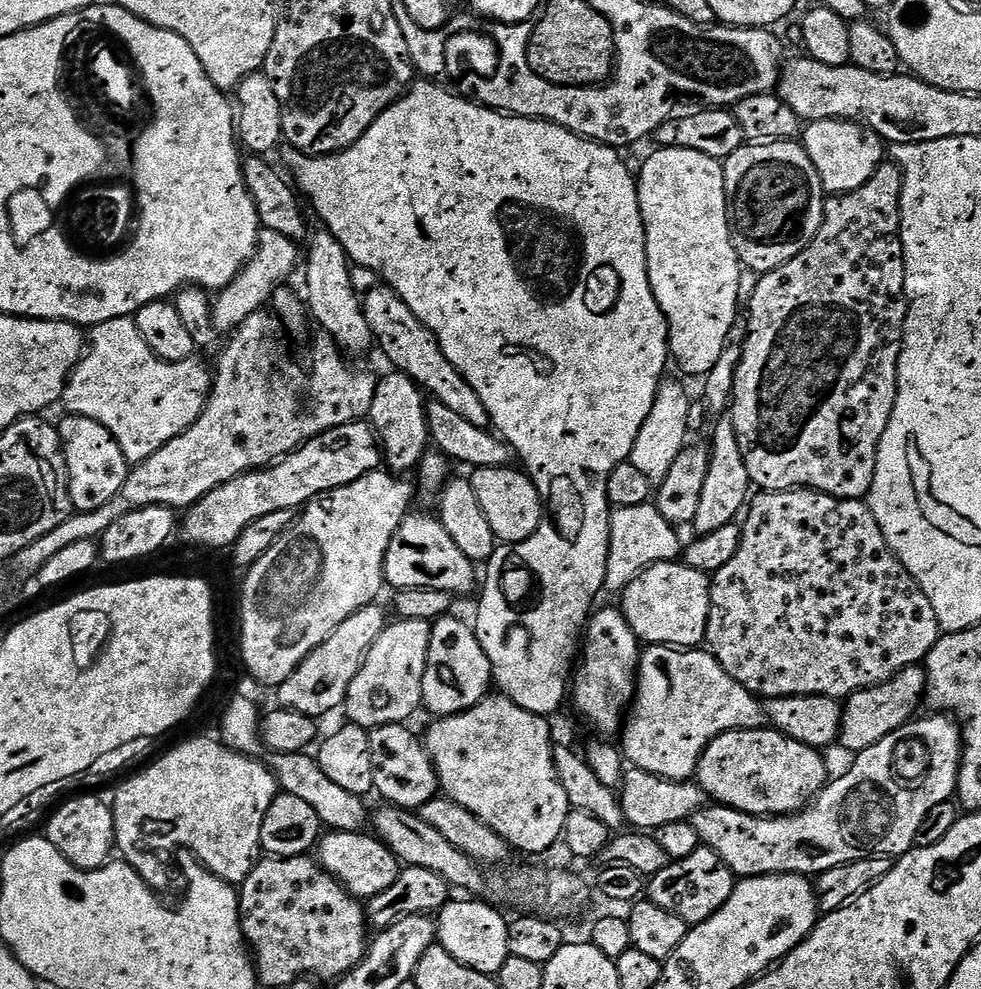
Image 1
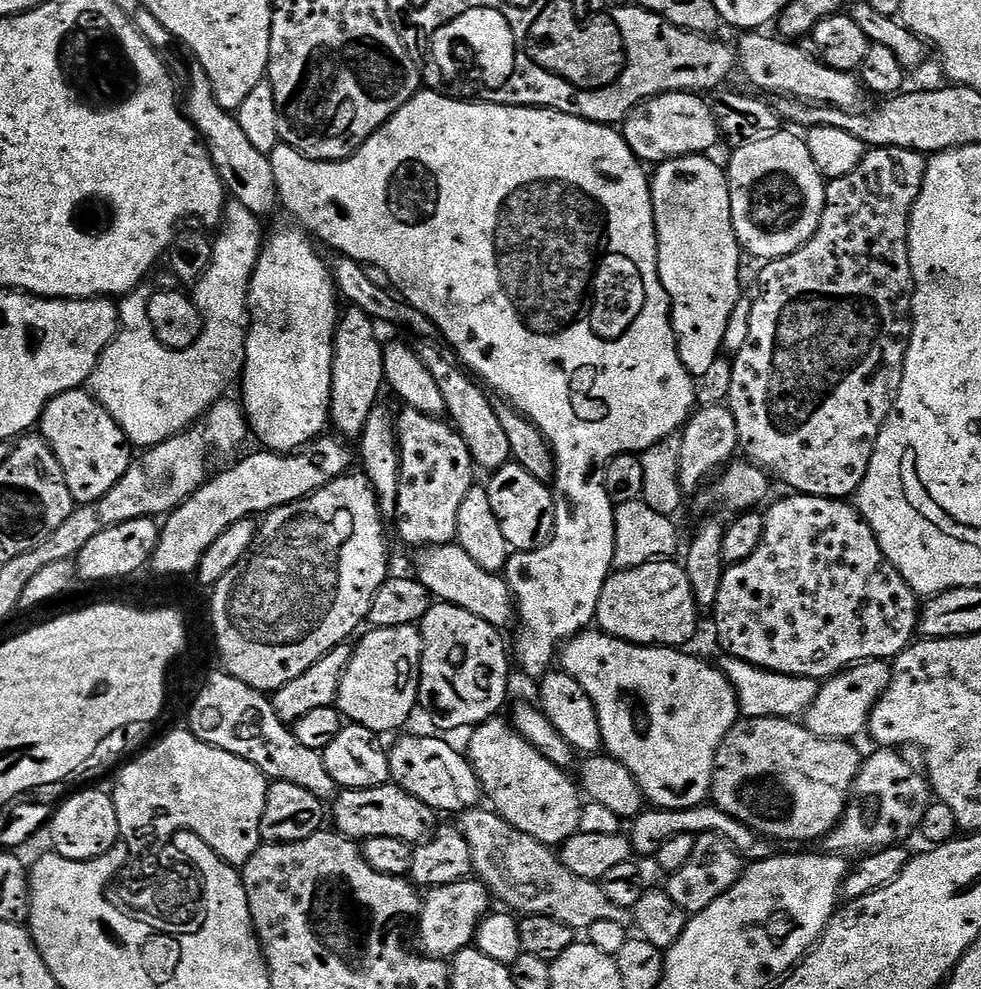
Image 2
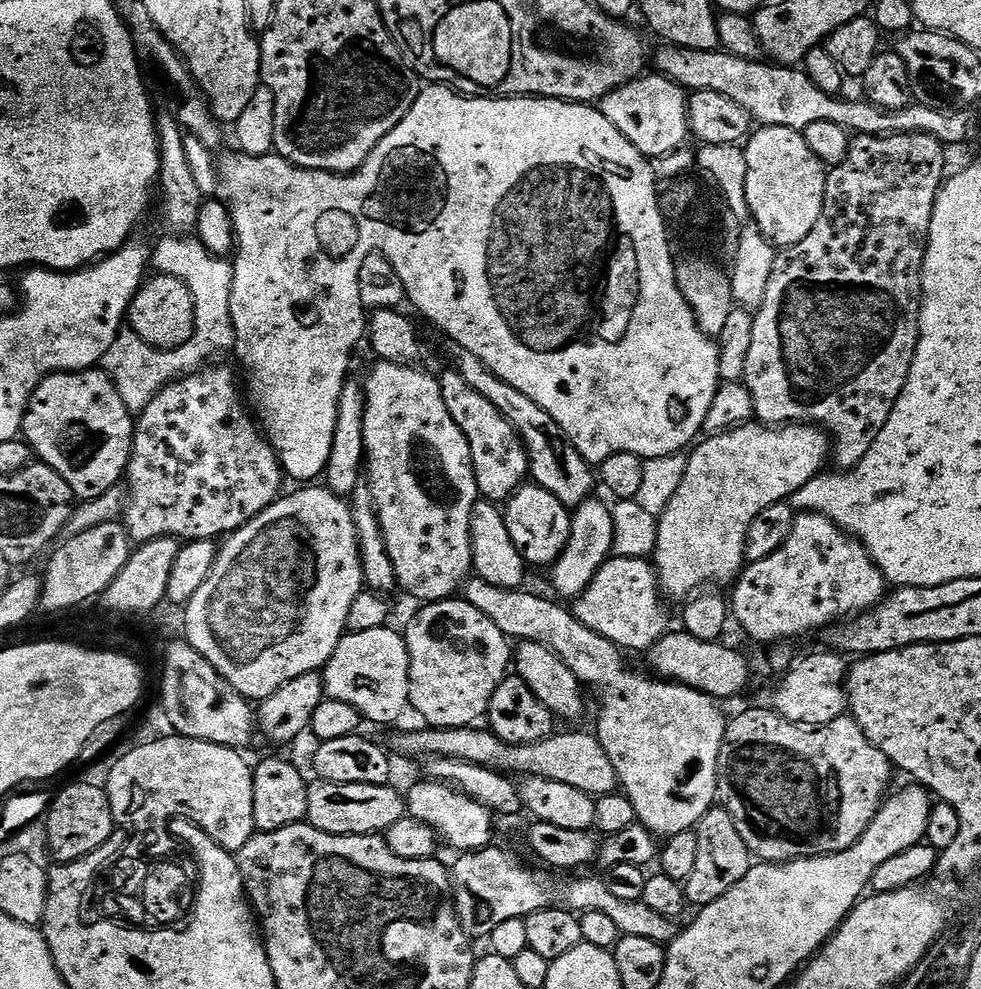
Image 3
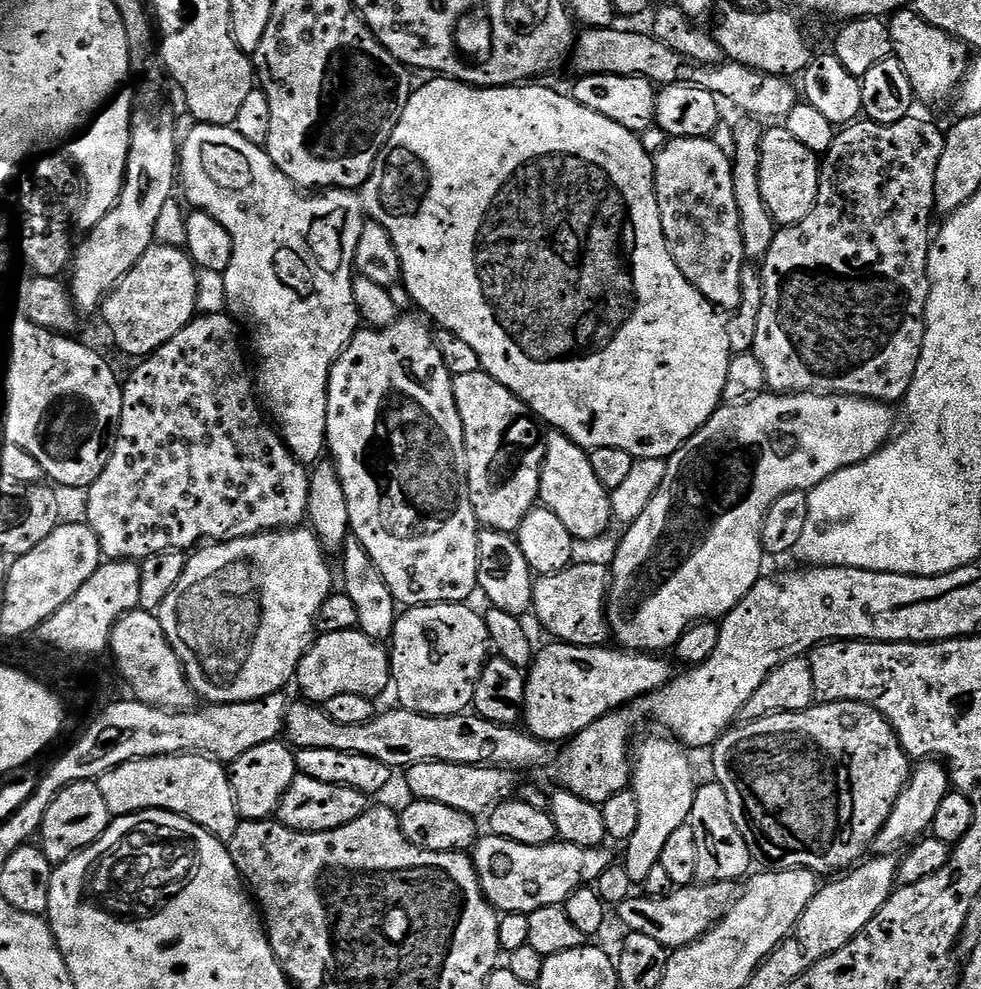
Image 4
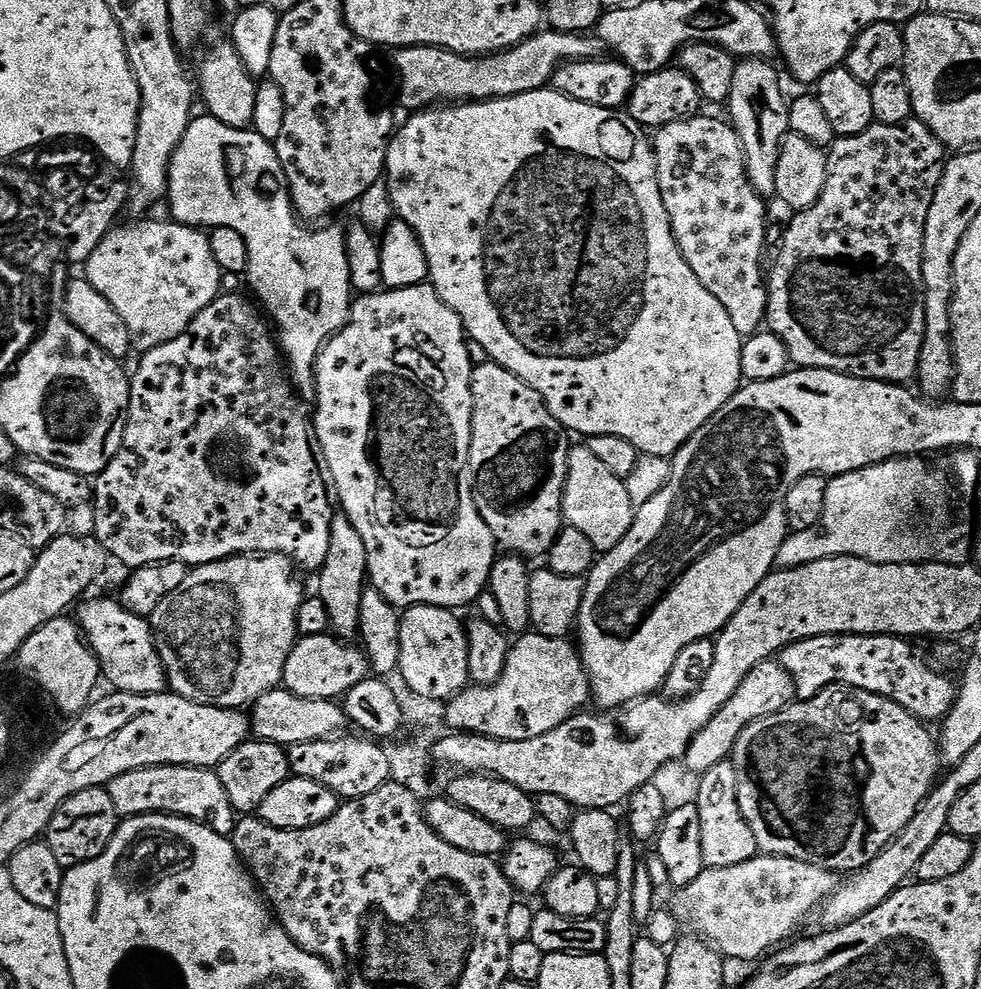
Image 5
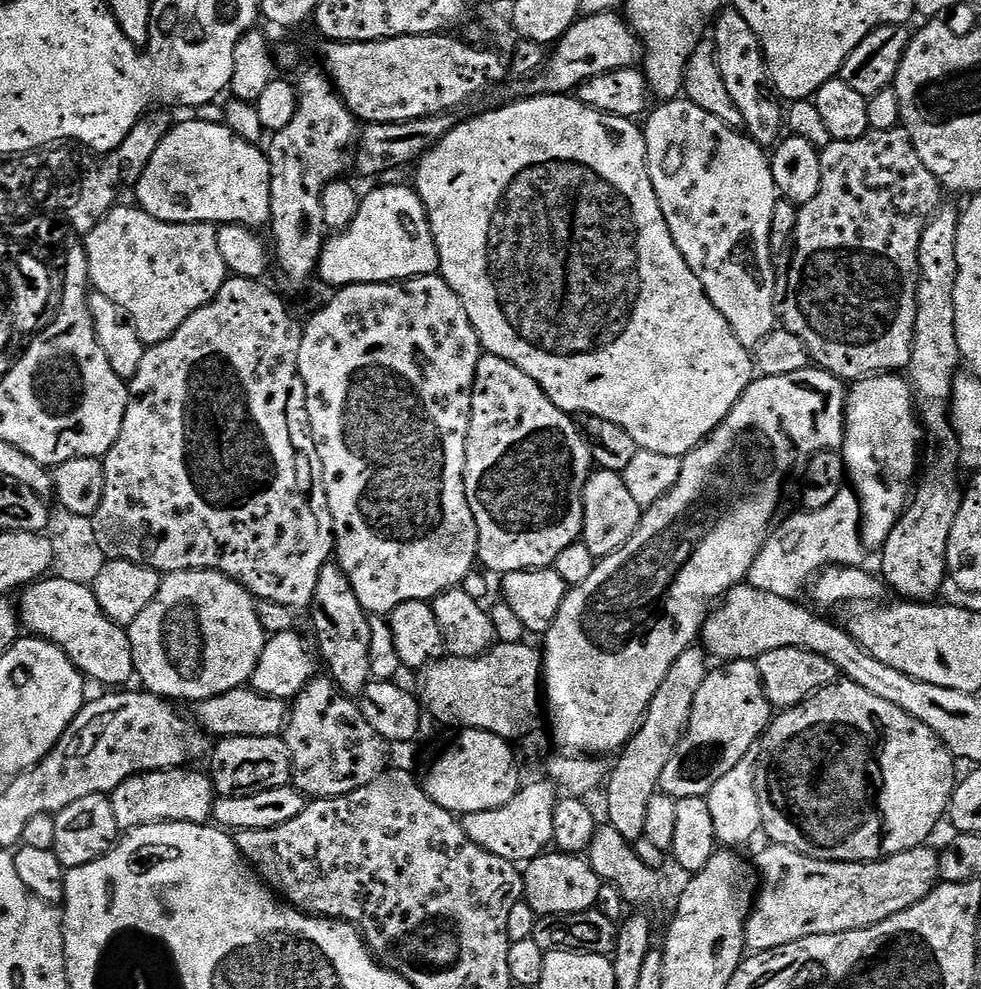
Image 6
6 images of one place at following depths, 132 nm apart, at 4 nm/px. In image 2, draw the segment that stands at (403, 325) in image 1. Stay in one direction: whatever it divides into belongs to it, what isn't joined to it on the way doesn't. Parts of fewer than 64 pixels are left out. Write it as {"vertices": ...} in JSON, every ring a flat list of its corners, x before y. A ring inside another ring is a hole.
{"vertices":[[424,342,419,345,418,351,438,390,442,390,447,419,466,442,473,465,477,469,485,468,485,473,494,473,512,460,510,441,506,439,506,430,502,430,502,422,498,422,496,404,488,401,489,393,455,359,447,360,436,346,435,343]]}

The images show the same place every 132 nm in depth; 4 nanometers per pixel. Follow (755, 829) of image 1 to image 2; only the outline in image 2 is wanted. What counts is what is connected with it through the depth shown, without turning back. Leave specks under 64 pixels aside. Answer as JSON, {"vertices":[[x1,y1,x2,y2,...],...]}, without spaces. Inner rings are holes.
{"vertices":[[876,750,876,753,872,757,865,759,860,765,860,773,857,774,856,780,852,784,852,794,848,798,848,805,844,810,838,823,834,825,831,832,824,837,822,844,829,853,832,854,849,854,848,852,856,852,855,854,867,854,870,852,876,851,878,848,890,848,896,845,899,845,901,842,904,842,904,839,907,838,911,832,915,833,920,827,922,822,922,814,926,814,930,803,930,785,926,779,925,773,923,771,916,772,916,768,908,760,903,760,901,753,896,750],[708,802,698,805,697,808,683,808,682,810,652,806,635,817,631,824,632,851,637,857,655,857,656,852,662,846,662,842,666,842,666,838,674,838,674,834,690,834,697,837,701,832,712,832,714,835,720,836,748,862,765,860,767,856,773,855,774,852,773,845,760,833,754,831,750,826,738,822,738,818,726,814,721,808]]}

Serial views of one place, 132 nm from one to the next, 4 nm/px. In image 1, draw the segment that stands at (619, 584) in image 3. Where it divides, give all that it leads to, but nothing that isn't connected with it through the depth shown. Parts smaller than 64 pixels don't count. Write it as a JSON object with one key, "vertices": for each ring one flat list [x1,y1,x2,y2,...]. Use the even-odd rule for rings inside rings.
{"vertices":[[669,562,650,566,641,576,634,578,634,582,630,582,630,586,626,586,619,597,621,600,618,601,618,607,626,622,630,622,630,630,634,630,634,634,645,645,696,650,705,643,708,634,711,597,712,582,709,573,694,570,683,562]]}

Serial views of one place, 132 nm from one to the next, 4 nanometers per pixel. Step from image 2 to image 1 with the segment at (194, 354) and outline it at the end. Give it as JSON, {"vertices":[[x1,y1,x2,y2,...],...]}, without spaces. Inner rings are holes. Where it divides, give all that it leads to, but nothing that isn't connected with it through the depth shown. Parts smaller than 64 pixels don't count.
{"vertices":[[264,228,260,234,260,241,256,243,256,252,241,272,236,275,236,280,230,282,227,288,219,289,217,298,212,304,213,322,221,333,228,334,246,322,255,312,261,311,264,304,273,299,277,288,285,283,284,280,297,268,302,260,302,252,298,249,297,241,286,238,286,234,278,234,274,230],[113,322,98,324,91,329,90,343,64,388,62,408,65,408,65,413,102,422,102,426,114,434,118,446,122,446,122,454,128,459,129,465,135,466,150,458,150,454,162,450,162,446,182,435,199,418,212,391,214,376,199,358,182,362,160,360,144,340,135,335,120,336,120,326]]}

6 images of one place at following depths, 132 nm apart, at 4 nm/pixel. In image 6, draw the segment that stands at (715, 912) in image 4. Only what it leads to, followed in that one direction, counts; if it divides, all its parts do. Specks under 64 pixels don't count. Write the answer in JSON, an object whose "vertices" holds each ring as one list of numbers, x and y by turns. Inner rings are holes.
{"vertices":[[769,843,767,847,768,848,762,849,756,856,756,868,758,871,764,872,764,884,762,880,758,888,758,895,755,897,752,905,752,912,748,915,748,924,744,928,744,943,747,951,752,954,757,952,768,952,772,948,786,946,795,940,810,938,818,934,838,934,846,930,869,928,878,922,882,922,886,918,890,918,894,914,898,914,902,910,906,910,910,906,914,906,918,902,922,902,922,898,926,898,926,894,930,894,940,880,940,852,937,851,937,849,932,849,932,846,911,848,902,854,885,856,883,860,869,860,863,864,842,862,841,860,819,860,818,858,810,858,806,854,798,854,798,850,790,850,790,846,782,846,781,844]]}

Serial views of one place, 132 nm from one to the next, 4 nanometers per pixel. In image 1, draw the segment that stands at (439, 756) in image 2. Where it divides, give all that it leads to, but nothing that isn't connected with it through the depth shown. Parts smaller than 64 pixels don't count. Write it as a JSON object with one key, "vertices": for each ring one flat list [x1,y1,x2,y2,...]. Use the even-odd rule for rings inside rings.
{"vertices":[[384,724,381,728,371,729,370,750,372,751,372,761,374,762,374,789,380,792,381,801,398,808,418,810,426,802,435,800,441,791,440,779,436,773,436,766,432,761,425,741,420,740,404,724]]}

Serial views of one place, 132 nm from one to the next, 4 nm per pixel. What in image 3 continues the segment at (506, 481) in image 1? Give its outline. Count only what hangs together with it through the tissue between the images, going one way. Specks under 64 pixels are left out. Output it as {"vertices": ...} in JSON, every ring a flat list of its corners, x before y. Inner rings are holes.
{"vertices":[[528,482,506,501,502,511,506,530,510,530,510,538,514,538,514,546,518,546,525,562,545,566,556,563,556,559,566,550,572,529,572,512,568,507,558,502,550,490,541,488,535,482]]}

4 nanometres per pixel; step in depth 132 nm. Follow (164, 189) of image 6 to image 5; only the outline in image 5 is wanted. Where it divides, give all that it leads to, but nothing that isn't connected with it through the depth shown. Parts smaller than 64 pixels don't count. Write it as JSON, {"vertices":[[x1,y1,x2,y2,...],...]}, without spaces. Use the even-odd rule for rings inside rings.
{"vertices":[[207,114,197,115,193,119,182,142,178,142,174,150,168,166,166,204,172,207,170,216,175,223,204,230,229,228,242,234,246,242,246,277,252,287,251,295,262,305,275,331,279,333,280,351,293,388,301,397,315,397,316,359,326,341,342,325,347,324,348,310,354,299,350,266,344,254,345,229,332,224,329,228,316,226,313,232,308,232,309,225,301,221,292,205,288,183,278,162,273,141,264,140,255,130,226,126]]}

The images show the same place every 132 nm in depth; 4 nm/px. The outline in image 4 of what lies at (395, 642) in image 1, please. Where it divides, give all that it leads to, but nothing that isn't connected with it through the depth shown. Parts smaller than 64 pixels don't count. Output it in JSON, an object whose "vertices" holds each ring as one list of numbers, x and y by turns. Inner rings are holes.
{"vertices":[[326,632,317,635,312,648,304,655,300,668,296,672,295,683,300,684,304,691,305,701,327,705,330,698,338,698,338,694,362,694,373,698,379,697,379,692,389,691,392,684,392,662,390,652,379,640,371,640,364,632]]}

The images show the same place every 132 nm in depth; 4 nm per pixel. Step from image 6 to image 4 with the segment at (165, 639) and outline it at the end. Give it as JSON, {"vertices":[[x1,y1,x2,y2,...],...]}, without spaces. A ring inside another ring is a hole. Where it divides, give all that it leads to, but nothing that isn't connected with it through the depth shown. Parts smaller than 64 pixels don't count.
{"vertices":[[297,526,265,530,257,536,237,540,208,542,187,557,183,587,162,601,158,615,199,697,205,696,209,705,250,702,284,692,287,684,295,681,302,658,318,635,322,606,334,591,327,554,325,545,311,527]]}

